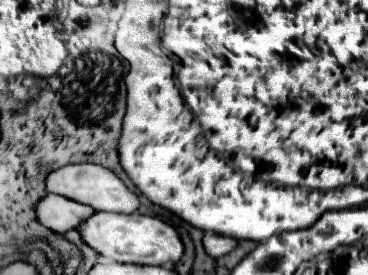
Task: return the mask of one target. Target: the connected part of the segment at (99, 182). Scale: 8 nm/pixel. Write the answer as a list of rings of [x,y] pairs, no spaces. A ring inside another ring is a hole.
[[[69,164],[57,168],[55,172],[51,172],[51,176],[45,178],[45,188],[51,194],[59,194],[69,200],[77,200],[79,204],[87,204],[89,208],[95,208],[95,212],[131,214],[139,208],[139,198],[133,192],[129,192],[111,170],[97,164]]]

